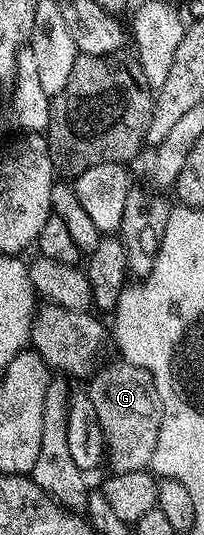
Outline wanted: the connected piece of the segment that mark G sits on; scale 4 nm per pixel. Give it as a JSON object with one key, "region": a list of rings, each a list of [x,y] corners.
{"region":[[[112,362],[103,365],[88,382],[92,408],[96,408],[102,438],[106,442],[108,466],[110,462],[109,469],[119,474],[145,470],[152,460],[152,452],[156,452],[156,439],[160,437],[160,396],[156,396],[147,370],[130,362]]]}

